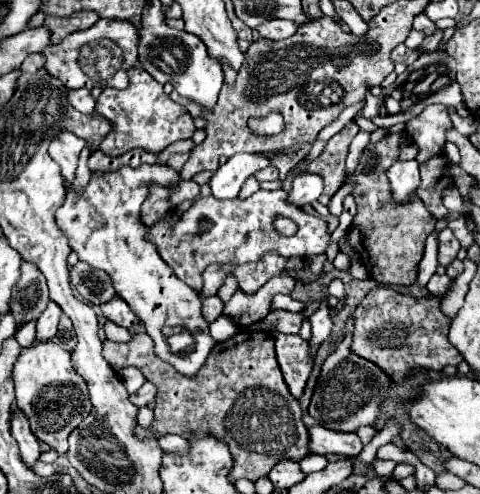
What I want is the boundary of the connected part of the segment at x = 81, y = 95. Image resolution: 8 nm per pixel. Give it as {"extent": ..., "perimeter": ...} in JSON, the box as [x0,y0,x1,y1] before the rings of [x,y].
{"extent":[68,88,96,115],"perimeter":[[[86,88],[70,90],[68,102],[70,102],[70,106],[74,106],[76,110],[80,110],[83,114],[92,115],[96,113],[96,100],[90,96],[90,90],[86,90]]]}

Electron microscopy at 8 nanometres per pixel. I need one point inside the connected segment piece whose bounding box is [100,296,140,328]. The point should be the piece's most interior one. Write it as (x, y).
(117, 311)

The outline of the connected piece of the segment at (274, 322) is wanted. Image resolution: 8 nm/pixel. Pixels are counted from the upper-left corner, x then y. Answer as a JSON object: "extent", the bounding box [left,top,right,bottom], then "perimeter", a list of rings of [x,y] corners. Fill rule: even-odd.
{"extent":[254,310,306,334],"perimeter":[[[272,310],[268,314],[268,318],[264,318],[262,322],[258,322],[254,326],[264,328],[264,330],[268,330],[270,326],[276,326],[282,334],[298,334],[304,320],[306,320],[304,314],[294,314],[288,310]]]}

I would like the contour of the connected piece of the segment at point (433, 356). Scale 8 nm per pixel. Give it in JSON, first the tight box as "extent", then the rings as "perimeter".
{"extent":[352,286,464,382],"perimeter":[[[376,286],[354,312],[352,352],[380,366],[394,382],[402,382],[410,368],[430,368],[440,372],[444,366],[458,366],[464,360],[448,342],[448,330],[450,318],[440,312],[440,298],[412,298],[396,288]]]}

